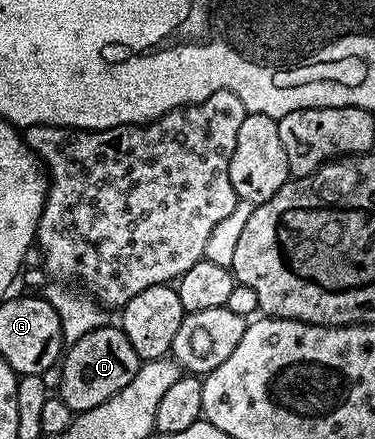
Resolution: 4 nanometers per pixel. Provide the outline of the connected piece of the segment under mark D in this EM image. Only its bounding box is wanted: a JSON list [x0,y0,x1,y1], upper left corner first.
[58,326,141,414]

